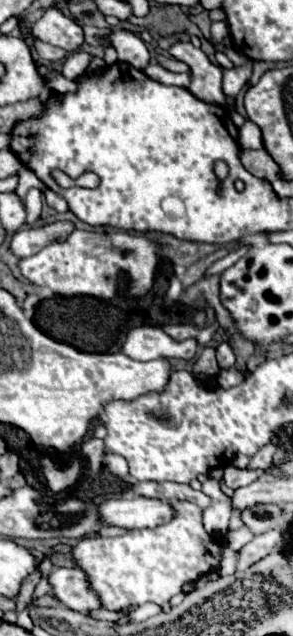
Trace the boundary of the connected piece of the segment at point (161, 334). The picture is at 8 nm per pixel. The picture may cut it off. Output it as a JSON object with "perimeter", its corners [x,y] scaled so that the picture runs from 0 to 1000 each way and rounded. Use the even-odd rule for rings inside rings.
{"perimeter":[[[488,511],[488,514],[447,517],[413,552],[468,568],[509,568],[509,564],[543,564],[543,561],[659,564],[666,549],[672,549],[666,533],[597,536],[556,517]]]}

